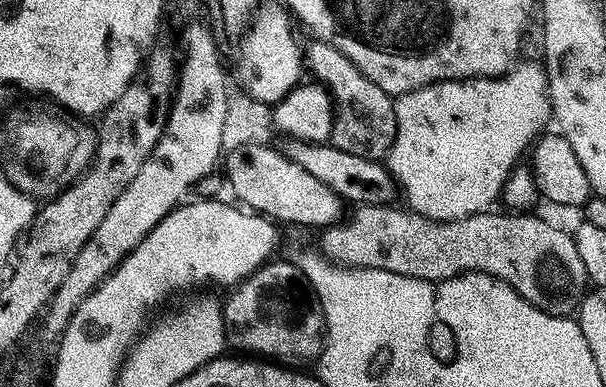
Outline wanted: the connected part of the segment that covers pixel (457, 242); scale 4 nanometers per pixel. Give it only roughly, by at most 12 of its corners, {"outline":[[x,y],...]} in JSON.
{"outline":[[360,205],[319,254],[433,285],[469,273],[571,316],[575,238],[536,213]]}

